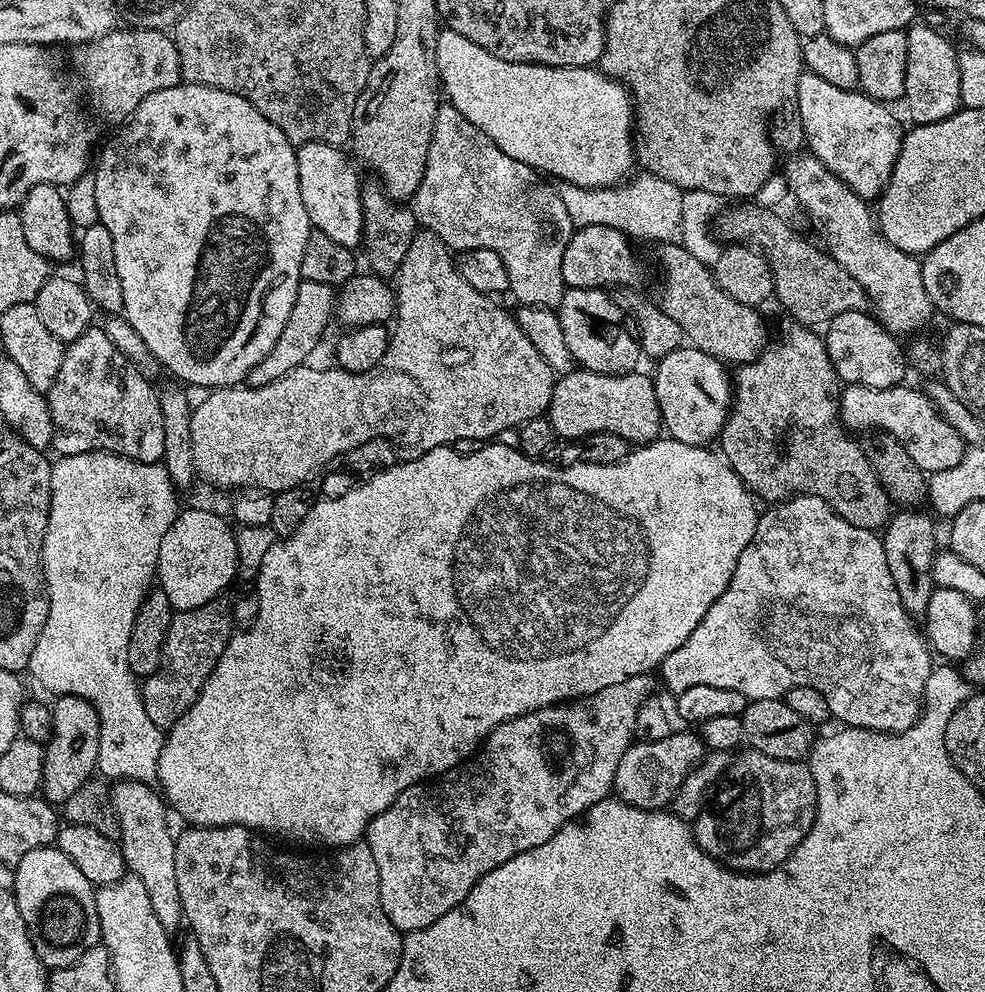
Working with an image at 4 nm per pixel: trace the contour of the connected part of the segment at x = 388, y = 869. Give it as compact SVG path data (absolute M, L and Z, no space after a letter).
M648 674L632 676L626 682L606 686L606 690L598 690L598 694L581 696L578 700L570 700L563 704L550 704L546 708L523 712L512 720L502 722L484 739L483 744L471 758L443 773L439 778L433 779L429 784L421 782L402 790L402 794L398 794L398 798L394 798L394 802L388 809L372 819L366 833L366 842L370 846L370 854L374 854L374 863L378 866L378 886L382 898L382 910L386 914L386 918L390 918L390 922L394 922L394 926L400 933L407 934L414 930L422 930L426 926L438 922L438 918L442 918L442 914L446 914L446 910L454 910L454 906L463 904L466 894L470 894L473 886L483 876L490 874L490 870L502 866L502 862L510 862L510 858L514 858L526 850L534 850L534 846L542 846L542 842L550 842L550 838L554 838L554 834L558 834L561 826L569 824L571 820L581 816L586 810L590 810L590 806L609 799L610 793L613 791L614 774L618 774L618 762L622 762L622 754L626 754L628 747L634 743L640 704L644 701L645 696L653 691L652 678Z

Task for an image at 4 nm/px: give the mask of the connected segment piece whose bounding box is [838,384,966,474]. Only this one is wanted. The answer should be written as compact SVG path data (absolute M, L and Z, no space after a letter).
M857 384L847 385L840 392L839 423L852 434L864 434L869 430L889 432L898 438L898 442L902 442L902 446L906 446L906 454L910 454L910 458L914 458L914 462L918 462L926 474L954 466L964 453L964 439L958 430L954 430L954 426L950 426L950 422L946 422L946 418L942 418L942 414L938 414L927 394L904 387L867 388Z

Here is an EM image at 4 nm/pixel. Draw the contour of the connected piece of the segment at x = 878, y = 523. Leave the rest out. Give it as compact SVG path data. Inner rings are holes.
M839 423L820 424L802 433L796 444L789 446L784 468L793 493L822 498L841 518L850 522L850 526L880 530L893 515L894 505L882 482L878 482L874 466L859 443Z

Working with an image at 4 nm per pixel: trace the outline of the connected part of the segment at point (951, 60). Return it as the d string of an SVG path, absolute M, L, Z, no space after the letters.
M932 28L907 29L910 54L906 58L904 100L916 124L934 124L960 111L960 61L958 48Z

